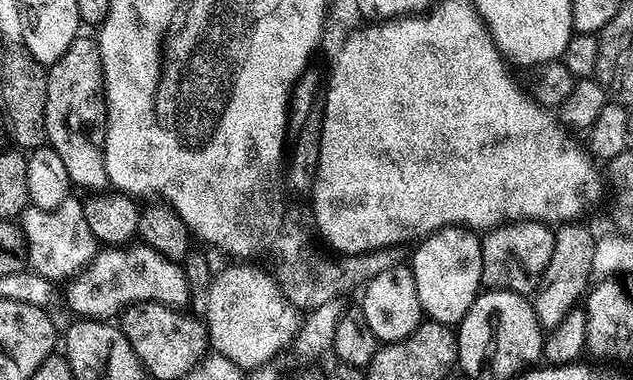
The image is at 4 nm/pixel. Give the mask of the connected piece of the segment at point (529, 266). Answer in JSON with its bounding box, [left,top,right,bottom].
[481,218,554,296]

